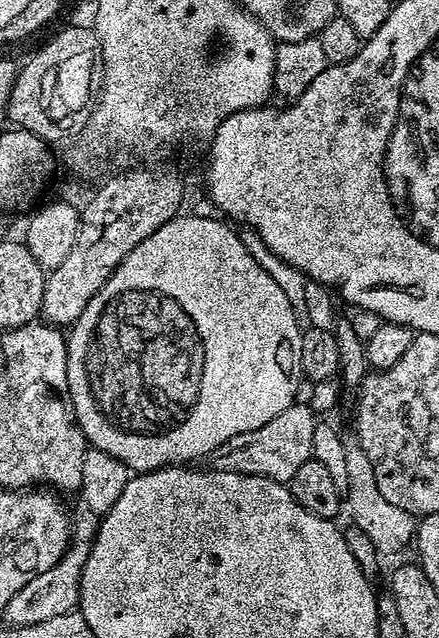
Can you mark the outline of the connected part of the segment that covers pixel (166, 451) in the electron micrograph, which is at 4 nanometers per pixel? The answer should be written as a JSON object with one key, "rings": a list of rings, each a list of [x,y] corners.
{"rings":[[[177,215],[169,223],[157,227],[157,231],[153,231],[153,235],[149,235],[149,239],[145,239],[145,243],[137,243],[137,247],[133,247],[133,251],[129,251],[129,255],[125,255],[125,259],[121,259],[121,263],[115,268],[113,275],[109,275],[109,279],[103,284],[101,291],[97,291],[97,295],[93,295],[93,299],[89,299],[85,311],[81,311],[81,315],[76,319],[74,325],[70,326],[69,332],[66,334],[67,379],[65,382],[65,393],[70,400],[71,411],[75,414],[79,429],[94,448],[107,452],[109,456],[120,460],[121,463],[127,465],[127,468],[135,473],[152,473],[155,469],[165,469],[168,465],[182,466],[184,463],[195,463],[198,457],[210,458],[215,450],[221,447],[221,443],[229,443],[229,439],[233,439],[237,435],[245,435],[245,431],[257,431],[257,427],[265,427],[265,423],[269,423],[269,419],[273,419],[273,415],[281,415],[281,411],[285,411],[285,407],[296,404],[295,384],[301,381],[299,364],[301,363],[301,339],[303,335],[301,326],[294,317],[290,299],[285,297],[281,287],[277,287],[272,276],[269,275],[269,271],[263,270],[261,263],[246,250],[245,243],[242,242],[240,234],[238,232],[234,233],[230,229],[232,226],[226,220],[218,219],[219,221],[215,221],[216,218],[214,216],[183,216]]]}

